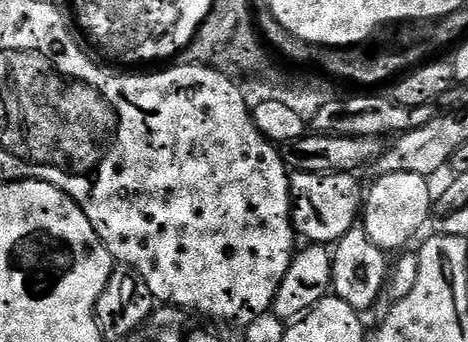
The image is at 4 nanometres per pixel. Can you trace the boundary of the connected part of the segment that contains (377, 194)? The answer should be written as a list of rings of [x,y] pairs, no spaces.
[[[385,174],[376,179],[372,188],[368,187],[361,209],[361,227],[378,248],[394,254],[403,248],[428,223],[433,203],[433,191],[428,177],[421,174]]]

